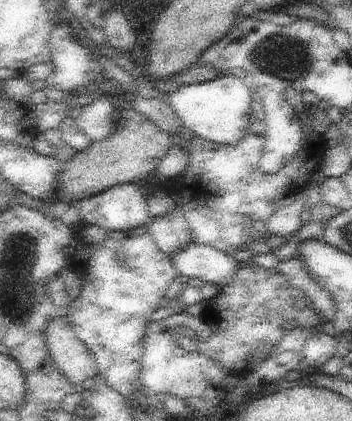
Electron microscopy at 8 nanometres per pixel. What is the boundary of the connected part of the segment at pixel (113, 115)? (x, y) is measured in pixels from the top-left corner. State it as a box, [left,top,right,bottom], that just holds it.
[75,96,119,142]

